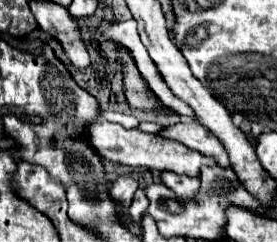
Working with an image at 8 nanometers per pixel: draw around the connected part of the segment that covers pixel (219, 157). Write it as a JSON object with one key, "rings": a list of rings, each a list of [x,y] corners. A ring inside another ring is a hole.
{"rings":[[[181,116],[177,125],[165,127],[161,135],[171,137],[175,141],[181,141],[191,149],[201,151],[207,157],[213,157],[215,163],[221,167],[231,167],[229,155],[227,155],[223,143],[215,135],[211,135],[211,131],[207,131],[207,127],[203,127],[196,119]]]}

